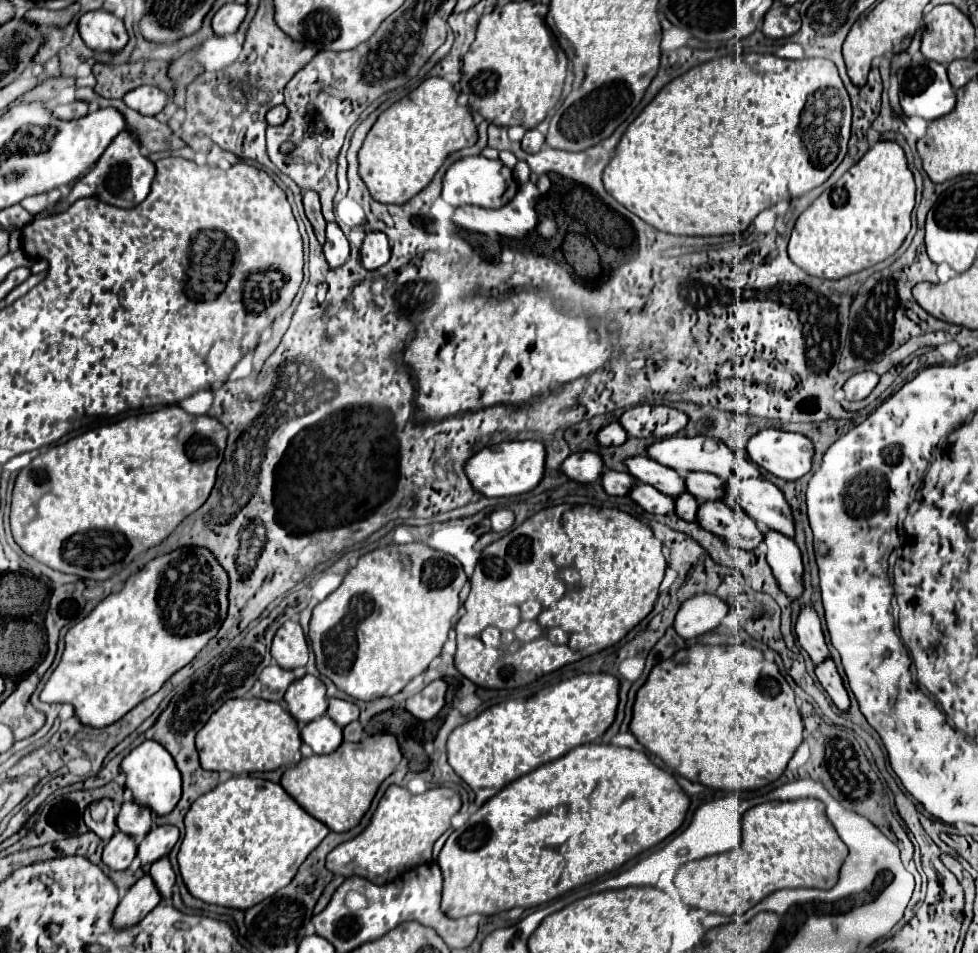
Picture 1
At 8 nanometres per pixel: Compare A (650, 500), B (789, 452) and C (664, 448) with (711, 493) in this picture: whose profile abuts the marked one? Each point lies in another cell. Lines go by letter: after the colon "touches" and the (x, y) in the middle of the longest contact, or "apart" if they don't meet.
A: apart
B: apart
C: touches (707, 472)

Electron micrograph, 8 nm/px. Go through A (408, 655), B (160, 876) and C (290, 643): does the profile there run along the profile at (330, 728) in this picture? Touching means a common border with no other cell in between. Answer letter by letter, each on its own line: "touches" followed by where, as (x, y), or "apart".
A: apart
B: apart
C: apart

